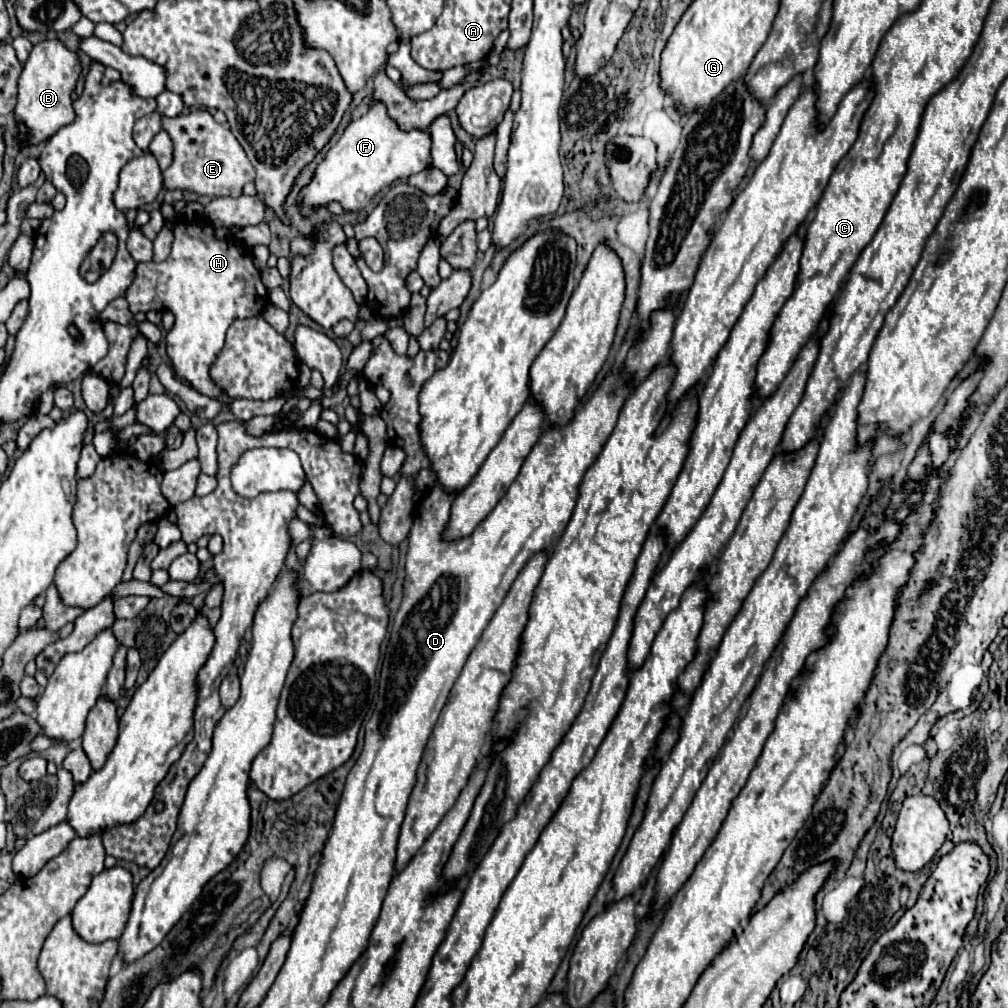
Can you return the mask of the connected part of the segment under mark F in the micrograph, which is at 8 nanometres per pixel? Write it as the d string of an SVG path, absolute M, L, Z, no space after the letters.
M382 103L372 105L360 119L352 121L344 135L340 137L340 141L326 153L324 161L316 165L312 181L300 189L298 193L298 211L302 217L308 217L312 213L312 209L328 205L332 201L340 201L342 209L346 213L358 213L362 211L378 191L382 191L384 187L392 185L394 181L402 181L408 179L414 173L420 173L424 169L428 169L432 163L430 157L430 133L426 131L400 131L400 127L396 127L396 123L392 123L392 119L388 119L388 113L384 111Z

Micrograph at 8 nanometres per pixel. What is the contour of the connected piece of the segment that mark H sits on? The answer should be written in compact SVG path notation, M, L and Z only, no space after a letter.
M204 219L198 221L180 221L174 227L174 245L168 259L162 263L148 263L148 265L136 265L134 281L126 289L126 301L130 305L132 313L138 311L172 311L174 313L174 327L166 333L166 355L172 363L174 377L178 381L188 383L192 389L196 389L202 395L208 397L220 397L222 389L212 381L210 367L216 361L216 355L224 347L224 335L226 329L232 325L234 319L240 317L254 317L260 315L268 305L268 289L260 281L260 271L254 267L252 257L246 251L240 251L236 243L218 241L214 235L214 229L208 227Z

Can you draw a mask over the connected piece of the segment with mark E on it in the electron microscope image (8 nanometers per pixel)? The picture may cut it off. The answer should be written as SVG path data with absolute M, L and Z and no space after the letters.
M206 109L182 113L178 117L162 117L162 129L174 143L172 165L162 173L164 189L190 191L200 197L240 197L242 187L254 181L254 167L232 131L212 119Z

